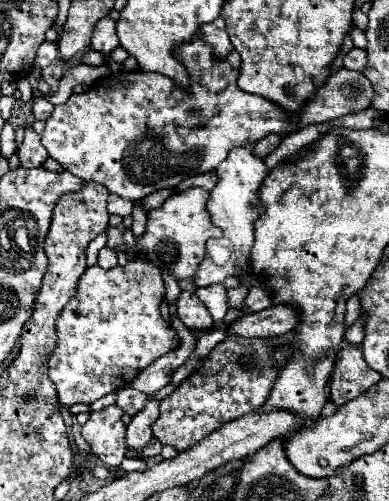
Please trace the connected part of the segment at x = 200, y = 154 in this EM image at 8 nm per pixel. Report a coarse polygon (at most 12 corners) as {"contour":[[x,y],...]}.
{"contour":[[225,21],[175,47],[181,89],[123,71],[71,95],[43,145],[139,201],[269,133],[357,113],[339,69],[289,123],[237,87]]}

